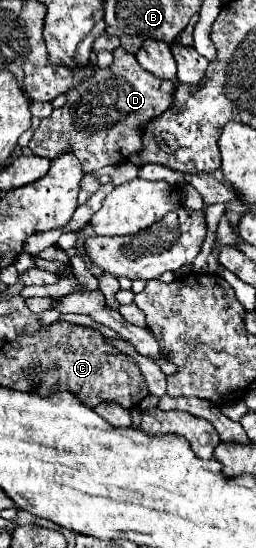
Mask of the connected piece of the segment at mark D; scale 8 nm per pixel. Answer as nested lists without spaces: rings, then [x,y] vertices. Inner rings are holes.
[[[121,46],[113,52],[115,60],[107,68],[97,68],[91,80],[83,80],[79,88],[65,92],[67,102],[63,108],[51,112],[43,118],[35,130],[29,148],[35,156],[57,158],[63,152],[71,152],[79,158],[85,172],[95,172],[105,166],[123,164],[131,154],[141,148],[139,126],[163,114],[173,102],[175,82],[159,80],[139,68],[133,54],[125,52]]]

